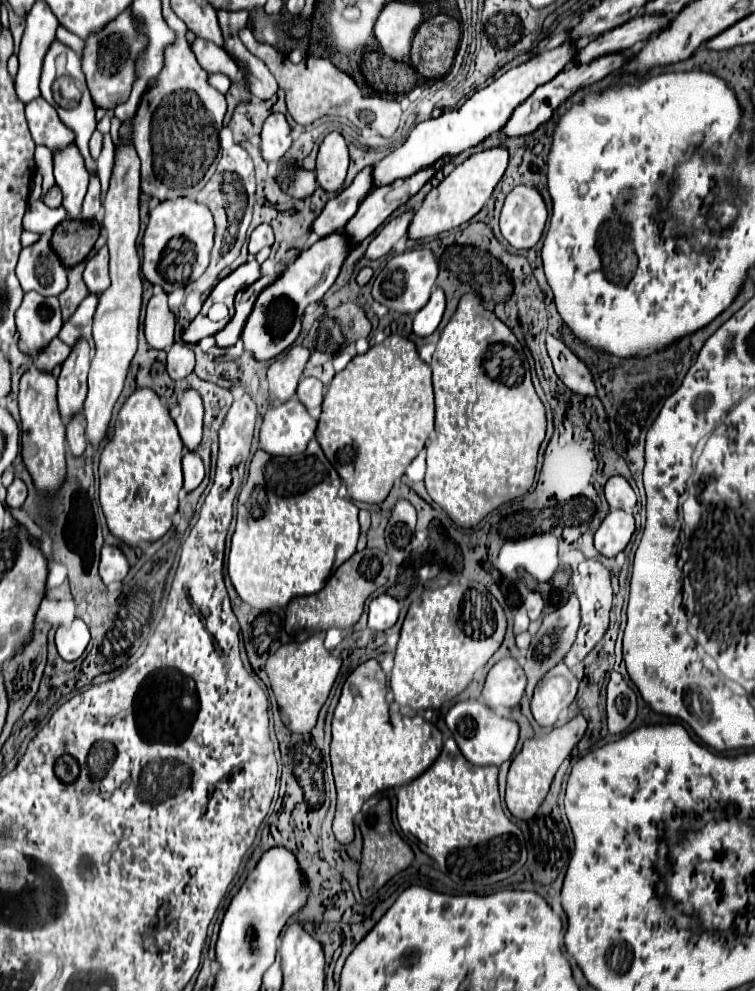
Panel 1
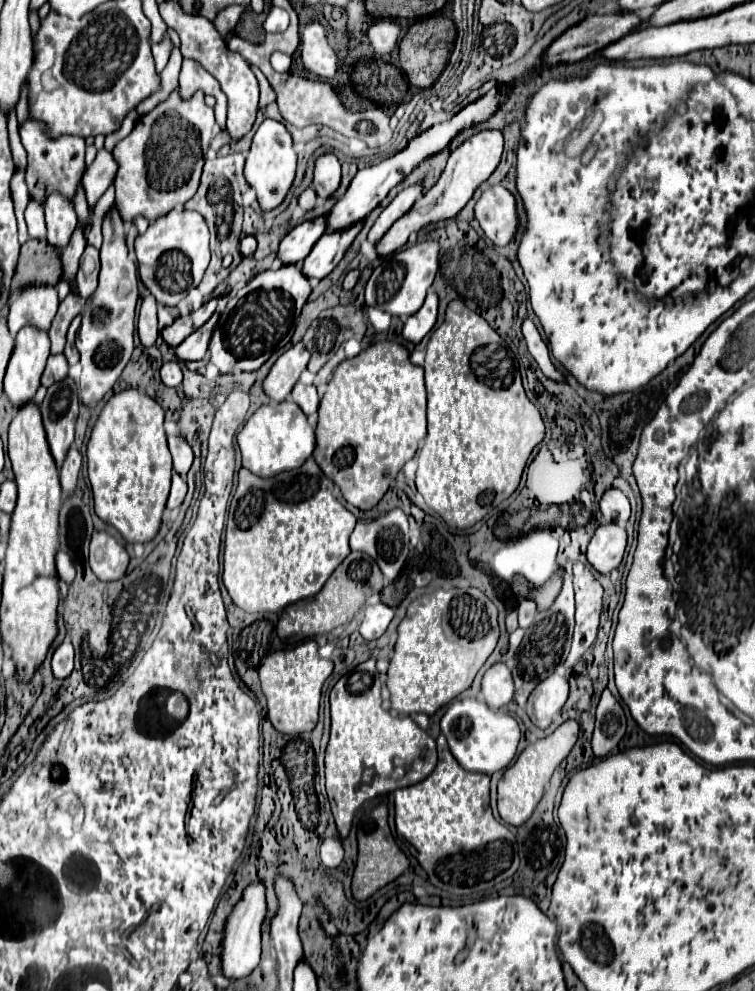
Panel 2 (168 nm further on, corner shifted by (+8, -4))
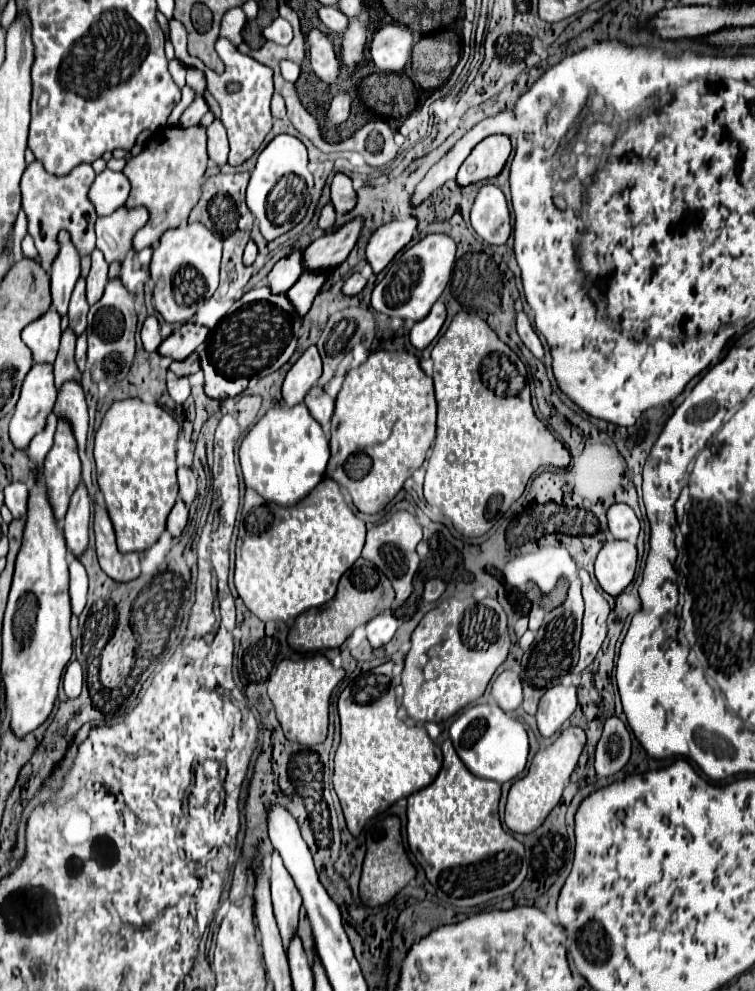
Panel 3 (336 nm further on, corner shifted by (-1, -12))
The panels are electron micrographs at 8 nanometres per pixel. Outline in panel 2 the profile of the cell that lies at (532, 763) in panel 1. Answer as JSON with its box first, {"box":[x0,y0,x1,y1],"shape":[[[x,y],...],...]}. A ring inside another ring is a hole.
{"box":[497,721,579,827],"shape":[[[565,721],[551,735],[527,745],[521,751],[521,755],[515,761],[515,765],[511,765],[503,773],[503,777],[499,779],[497,786],[497,809],[505,823],[519,827],[531,817],[533,809],[541,801],[545,785],[549,783],[549,779],[551,779],[553,771],[559,767],[559,763],[573,749],[573,745],[577,741],[577,735],[579,735],[579,723],[577,721]]]}

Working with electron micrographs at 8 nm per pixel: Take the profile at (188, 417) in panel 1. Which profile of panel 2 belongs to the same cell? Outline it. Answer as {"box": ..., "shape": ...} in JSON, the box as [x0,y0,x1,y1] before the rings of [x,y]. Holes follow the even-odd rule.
{"box":[169,437,193,477],"shape":[[[169,437],[169,451],[173,457],[173,469],[181,477],[187,477],[187,471],[191,469],[193,463],[193,451],[187,445],[187,441],[183,437]]]}

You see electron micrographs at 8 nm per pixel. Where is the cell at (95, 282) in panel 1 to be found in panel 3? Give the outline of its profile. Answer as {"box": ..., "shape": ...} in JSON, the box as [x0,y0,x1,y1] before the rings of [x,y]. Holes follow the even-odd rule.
{"box":[86,249,108,305],"shape":[[[94,249],[92,251],[92,269],[86,277],[86,297],[88,297],[90,305],[100,301],[106,283],[108,283],[108,263],[106,263],[102,251]]]}

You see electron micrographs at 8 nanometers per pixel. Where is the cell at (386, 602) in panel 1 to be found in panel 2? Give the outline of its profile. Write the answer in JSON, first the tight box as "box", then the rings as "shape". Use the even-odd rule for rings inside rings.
{"box":[359,603,393,641],"shape":[[[383,603],[367,605],[365,607],[365,619],[363,619],[361,629],[359,629],[363,639],[367,639],[367,641],[379,639],[385,633],[391,619],[393,619],[393,609],[391,607],[383,605]]]}

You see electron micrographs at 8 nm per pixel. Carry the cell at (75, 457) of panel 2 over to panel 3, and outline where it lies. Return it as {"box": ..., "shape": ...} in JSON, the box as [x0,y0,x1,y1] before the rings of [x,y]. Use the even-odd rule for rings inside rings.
{"box":[62,481,90,555],"shape":[[[80,481],[80,485],[76,487],[70,499],[70,507],[64,517],[64,527],[62,527],[70,553],[80,555],[86,549],[88,525],[90,525],[90,497],[88,497],[86,483]]]}

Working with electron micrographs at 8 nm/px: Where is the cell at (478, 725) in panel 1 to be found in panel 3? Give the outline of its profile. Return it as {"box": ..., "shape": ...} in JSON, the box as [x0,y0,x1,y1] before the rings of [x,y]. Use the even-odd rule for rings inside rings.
{"box":[450,705,528,783],"shape":[[[474,705],[464,709],[450,725],[450,739],[462,763],[480,779],[498,783],[518,777],[528,761],[528,733],[524,725],[508,717],[498,705]]]}

